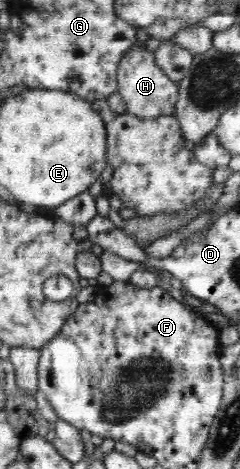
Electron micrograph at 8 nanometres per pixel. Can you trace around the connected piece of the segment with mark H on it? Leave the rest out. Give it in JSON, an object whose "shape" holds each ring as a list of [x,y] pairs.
{"shape":[[[146,45],[132,46],[120,60],[117,69],[117,91],[122,94],[124,103],[126,104],[127,113],[142,120],[154,119],[162,117],[162,115],[172,115],[178,99],[179,87],[178,83],[172,81],[156,63],[154,52],[149,51]]]}

